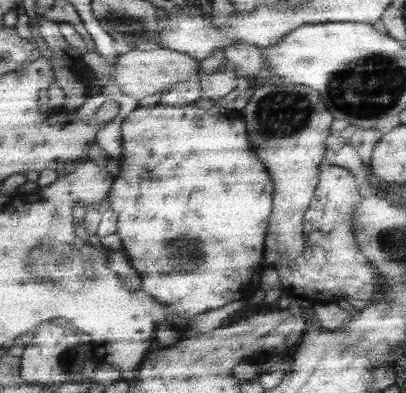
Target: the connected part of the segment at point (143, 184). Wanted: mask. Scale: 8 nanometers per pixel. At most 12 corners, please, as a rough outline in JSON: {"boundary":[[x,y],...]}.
{"boundary":[[141,107],[109,203],[177,319],[263,287],[241,111]]}

